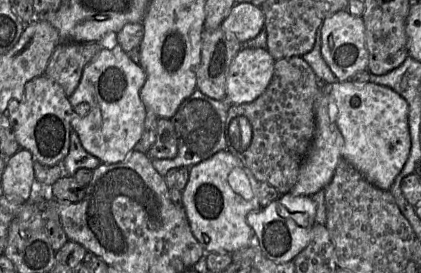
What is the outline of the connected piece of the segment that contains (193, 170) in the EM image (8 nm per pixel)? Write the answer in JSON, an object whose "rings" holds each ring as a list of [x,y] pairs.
{"rings":[[[222,150],[208,159],[193,165],[189,168],[189,180],[186,186],[182,190],[182,208],[185,211],[186,217],[188,219],[191,231],[194,237],[199,241],[199,243],[203,246],[204,250],[207,253],[234,253],[240,249],[249,247],[253,244],[253,230],[247,222],[247,215],[255,210],[262,208],[259,200],[259,181],[254,177],[252,172],[241,162],[239,158],[234,156],[228,150]]]}

